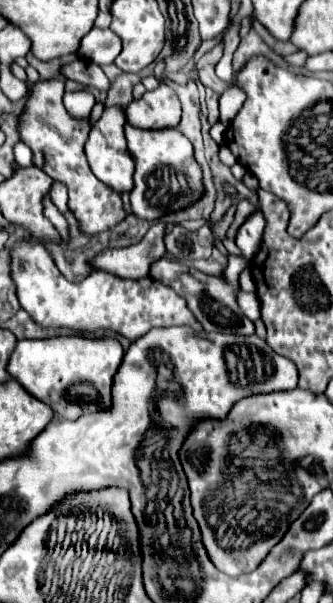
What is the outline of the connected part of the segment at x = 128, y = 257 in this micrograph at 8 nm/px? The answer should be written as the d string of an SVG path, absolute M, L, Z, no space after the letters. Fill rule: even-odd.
M156 222L142 242L126 248L106 248L92 258L90 266L120 278L144 278L148 276L150 266L164 256L164 224Z

